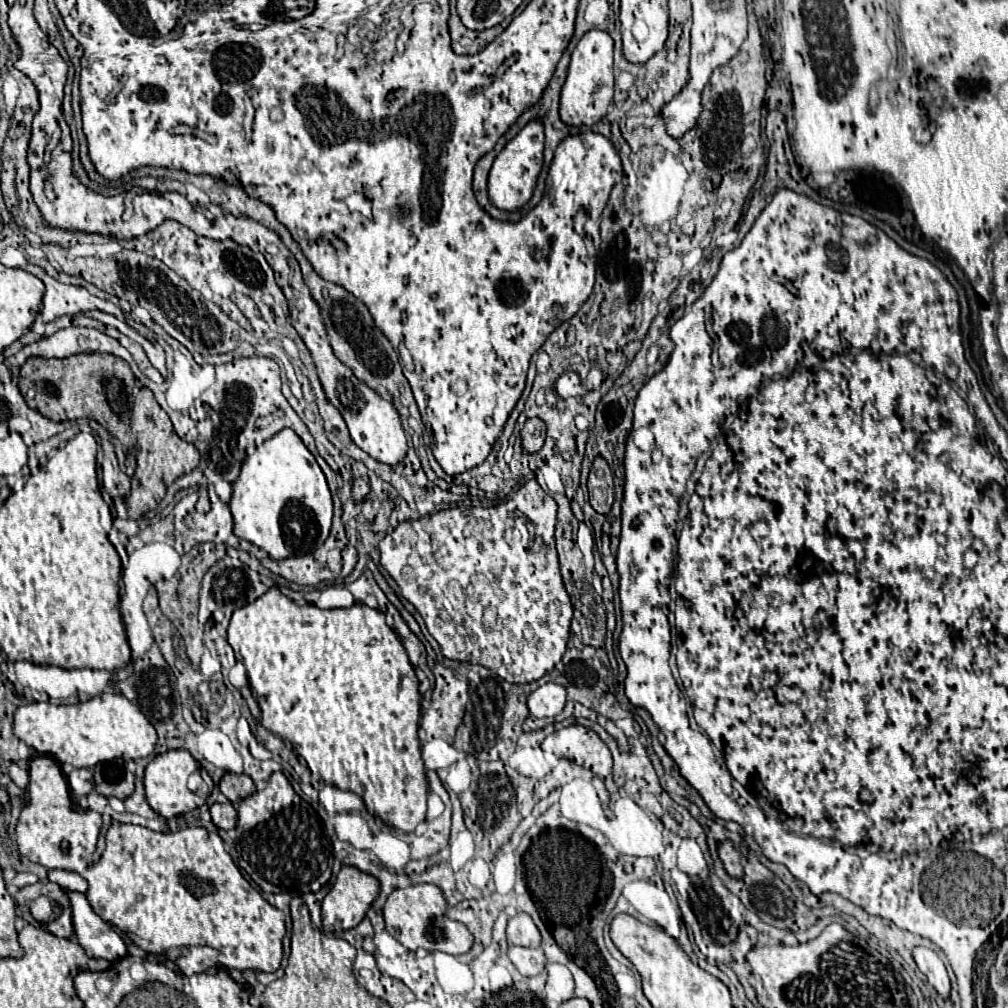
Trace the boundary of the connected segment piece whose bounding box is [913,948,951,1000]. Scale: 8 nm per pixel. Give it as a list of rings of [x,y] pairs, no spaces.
[[[913,948],[913,958],[917,962],[917,968],[927,976],[929,984],[937,990],[937,994],[949,1000],[951,986],[949,986],[949,976],[941,958],[929,948]]]

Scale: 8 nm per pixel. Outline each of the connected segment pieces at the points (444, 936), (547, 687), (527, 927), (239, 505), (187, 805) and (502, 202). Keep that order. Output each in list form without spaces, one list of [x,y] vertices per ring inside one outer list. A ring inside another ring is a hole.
[[[417,884],[403,890],[393,890],[383,906],[385,930],[411,952],[417,952],[419,948],[423,948],[425,952],[439,950],[453,956],[469,952],[473,946],[473,934],[465,924],[449,920],[445,912],[447,900],[443,896],[443,890],[435,884]]]
[[[547,682],[529,694],[527,706],[533,716],[547,718],[547,716],[561,714],[565,708],[565,702],[567,702],[567,690],[561,684]]]
[[[517,914],[517,916],[509,918],[507,940],[513,946],[531,946],[533,948],[533,946],[541,944],[541,934],[529,914]]]
[[[283,428],[265,440],[243,462],[241,474],[233,484],[229,508],[233,514],[233,532],[275,560],[309,554],[319,548],[329,536],[333,518],[333,502],[325,474],[291,428]]]
[[[167,750],[165,754],[157,754],[145,768],[145,794],[149,806],[165,818],[173,818],[185,812],[191,812],[203,804],[203,798],[195,796],[187,788],[187,778],[193,772],[199,772],[201,764],[187,750]]]
[[[533,120],[511,142],[507,142],[507,146],[495,158],[493,168],[489,172],[489,200],[499,210],[515,212],[531,200],[535,184],[537,184],[537,176],[543,166],[543,140],[545,140],[543,124]]]

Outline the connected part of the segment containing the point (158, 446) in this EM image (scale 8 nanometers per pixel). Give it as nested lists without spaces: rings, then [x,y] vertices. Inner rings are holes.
[[[141,388],[139,396],[135,398],[130,425],[132,433],[136,436],[138,452],[136,456],[137,466],[133,478],[131,478],[131,496],[127,500],[127,512],[129,512],[129,518],[137,520],[145,512],[157,508],[157,504],[165,496],[167,486],[175,478],[191,472],[199,464],[199,452],[193,444],[183,442],[175,434],[173,424],[169,422],[169,416],[161,410],[161,406],[157,404],[157,400],[153,398],[149,388]],[[161,472],[163,472],[163,480],[161,480]]]

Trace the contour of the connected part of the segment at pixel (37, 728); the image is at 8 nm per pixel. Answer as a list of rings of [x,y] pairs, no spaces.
[[[101,694],[69,706],[55,706],[49,702],[19,706],[13,714],[13,732],[39,754],[51,754],[61,764],[71,764],[73,768],[93,768],[111,758],[145,758],[157,744],[157,732],[151,722],[121,694]]]

